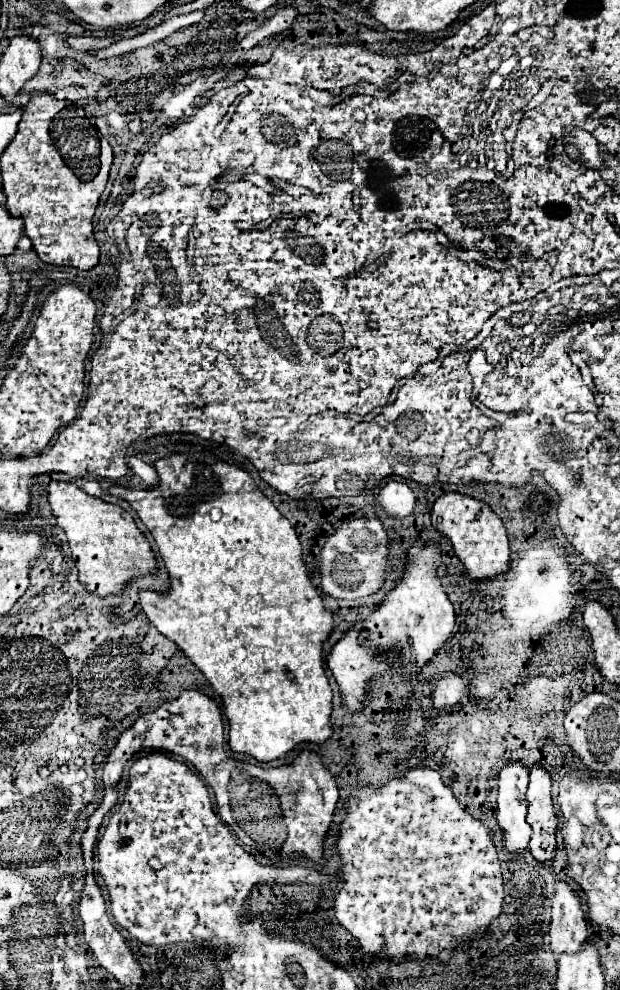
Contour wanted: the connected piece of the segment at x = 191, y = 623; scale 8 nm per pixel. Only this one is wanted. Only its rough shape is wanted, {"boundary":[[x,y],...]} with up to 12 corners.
{"boundary":[[248,472],[110,486],[154,536],[160,634],[270,762],[332,732],[332,614]]}

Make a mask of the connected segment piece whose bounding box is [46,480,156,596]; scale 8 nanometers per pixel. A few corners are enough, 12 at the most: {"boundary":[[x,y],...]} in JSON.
{"boundary":[[52,480],[80,582],[98,596],[156,570],[124,508]]}

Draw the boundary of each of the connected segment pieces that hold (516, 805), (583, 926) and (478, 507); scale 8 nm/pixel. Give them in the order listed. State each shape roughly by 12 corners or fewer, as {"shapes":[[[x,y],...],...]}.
{"shapes":[[[510,760],[498,776],[496,820],[506,850],[526,852],[528,768]],[[554,880],[550,948],[576,952],[588,936],[578,894]],[[468,494],[434,502],[432,526],[450,538],[472,578],[508,570],[500,516]]]}

